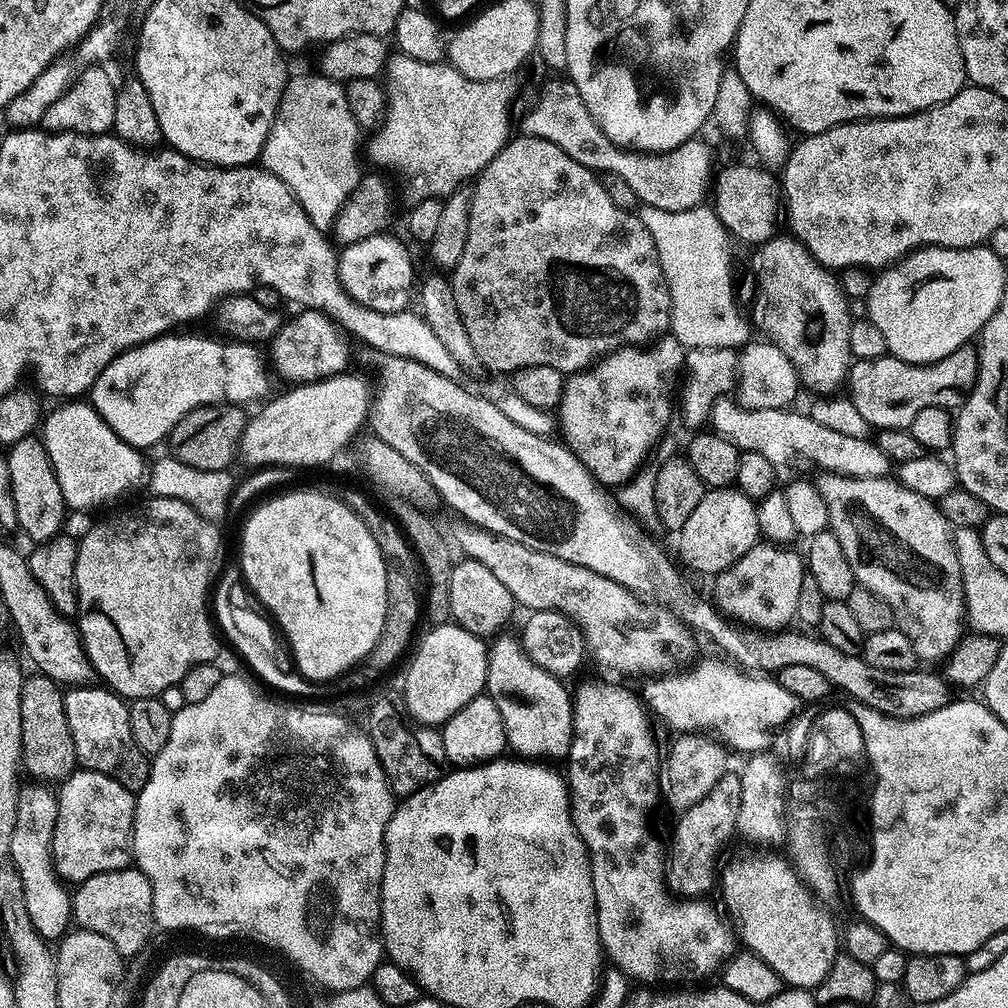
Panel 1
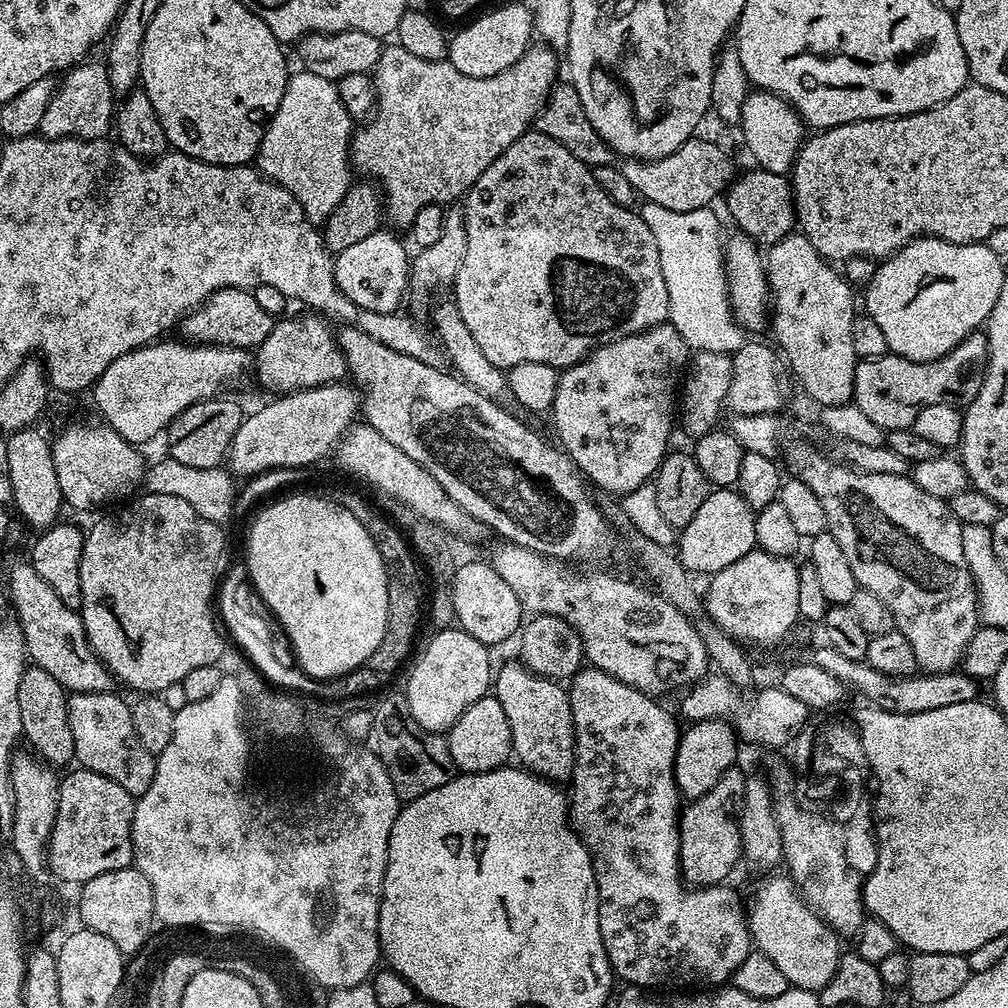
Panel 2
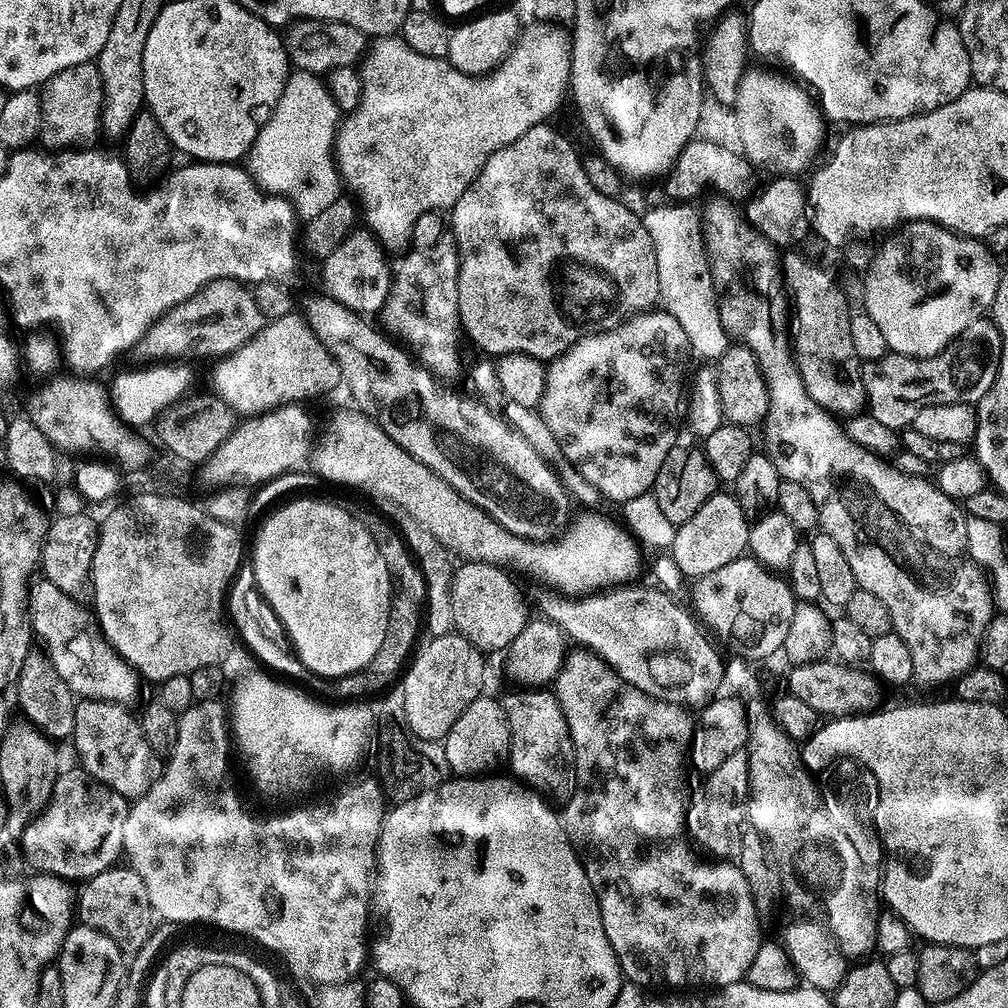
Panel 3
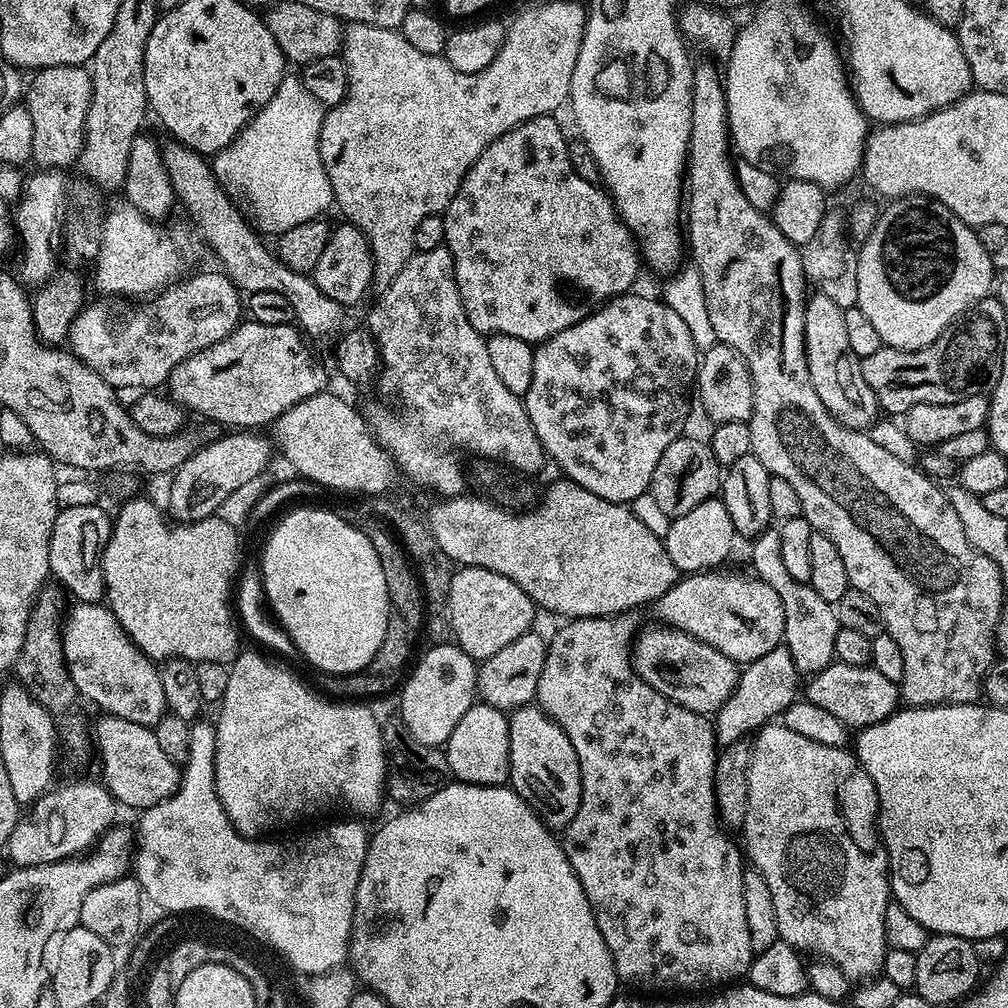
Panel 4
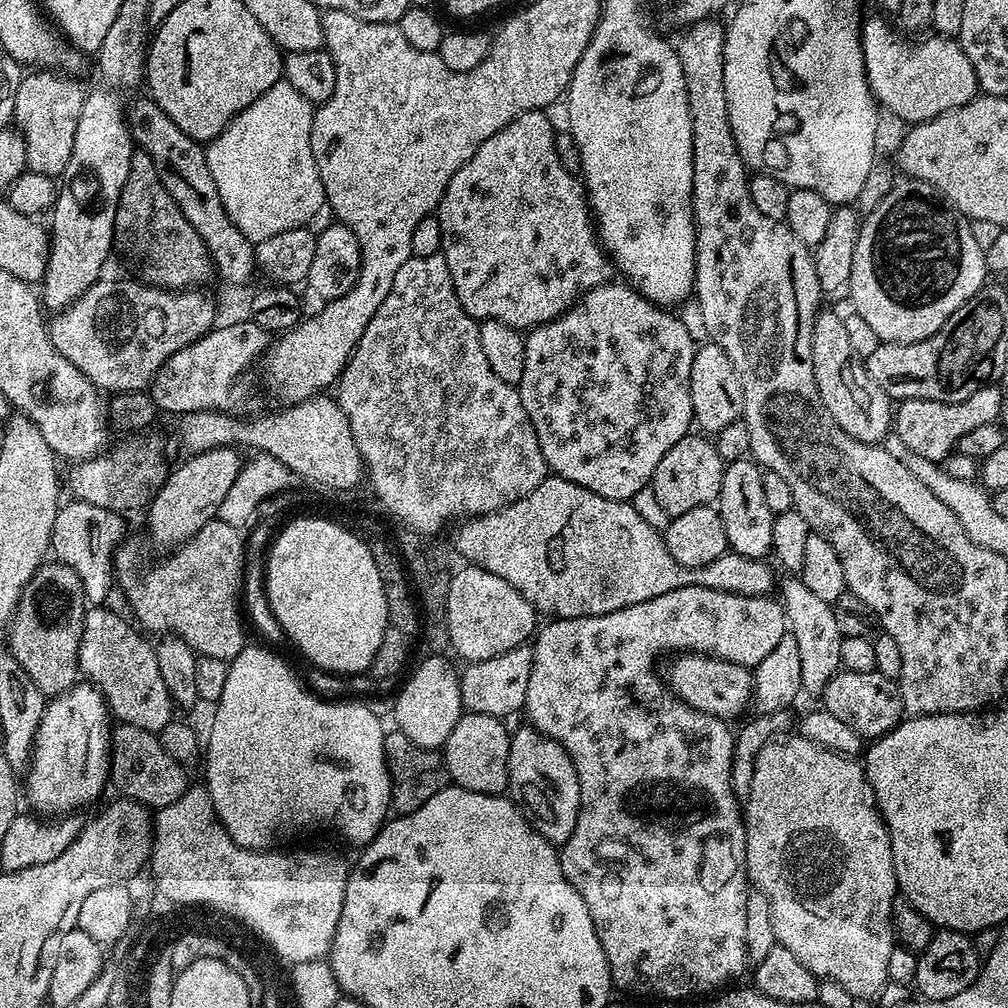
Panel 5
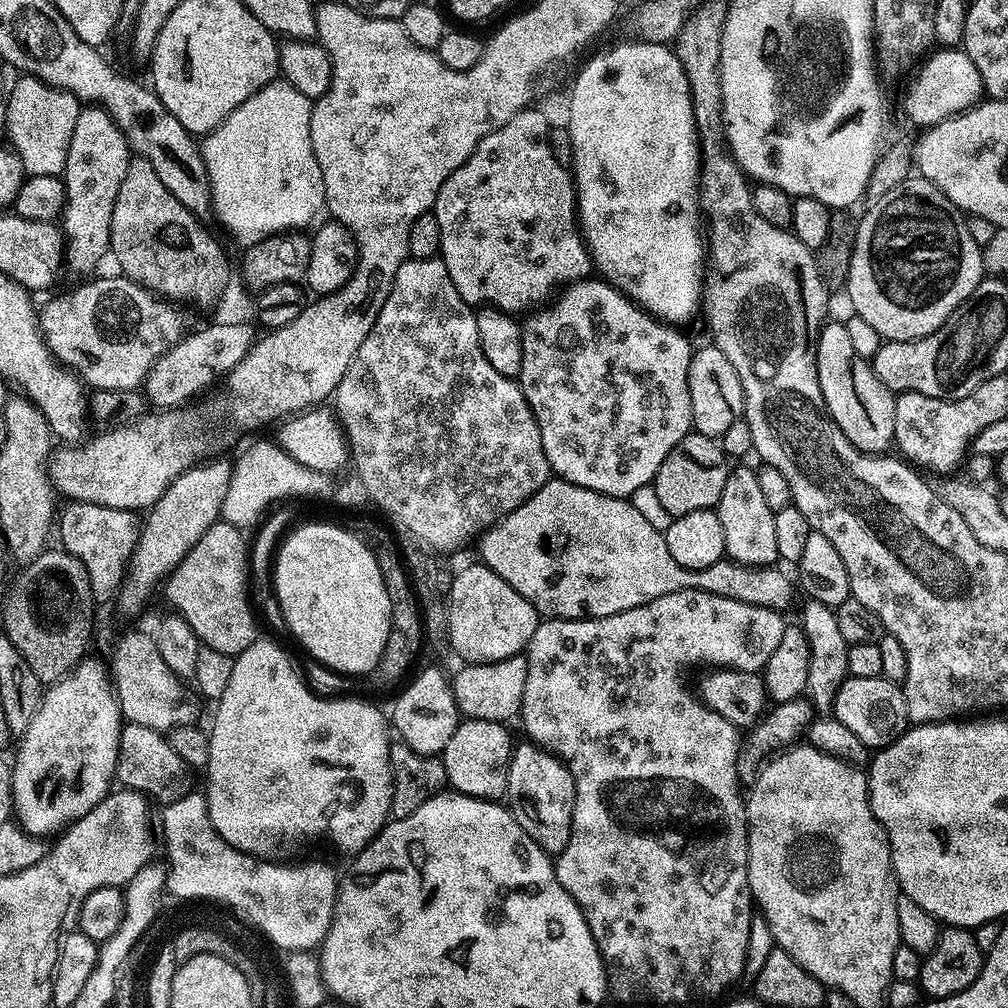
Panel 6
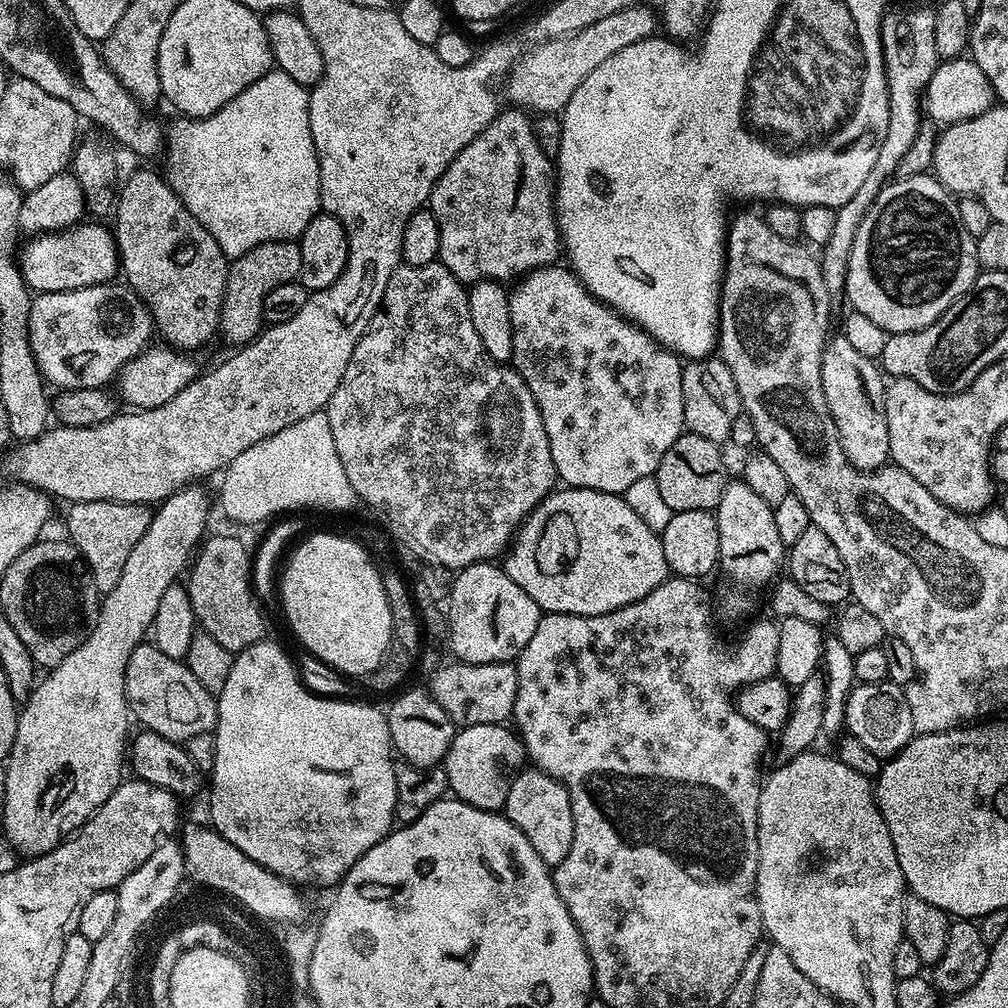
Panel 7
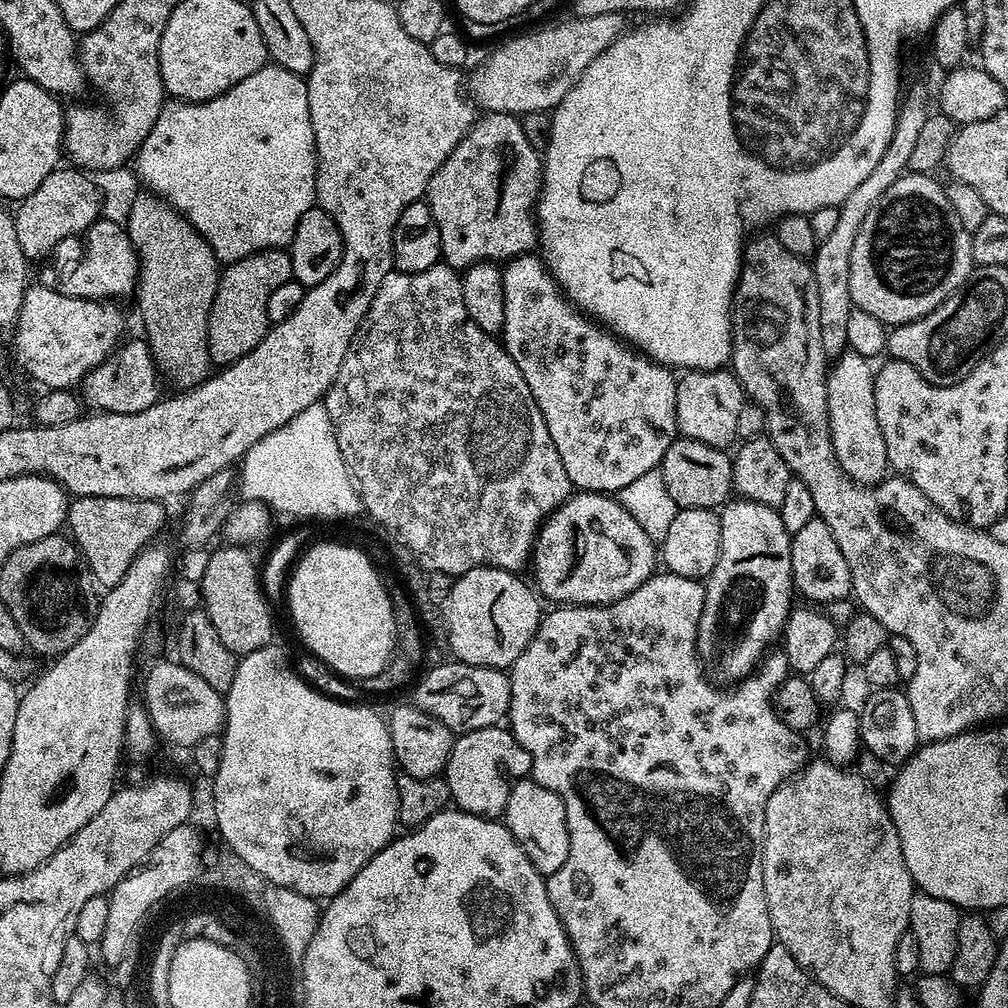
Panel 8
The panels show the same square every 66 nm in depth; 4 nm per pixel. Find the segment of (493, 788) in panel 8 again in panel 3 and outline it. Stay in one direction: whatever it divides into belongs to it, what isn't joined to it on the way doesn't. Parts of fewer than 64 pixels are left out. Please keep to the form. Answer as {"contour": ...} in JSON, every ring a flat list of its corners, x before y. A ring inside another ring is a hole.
{"contour":[[482,694,450,726,450,730,442,741,446,750,446,762,449,769,460,778,479,778,485,774,492,774,496,768,508,759,508,751,512,745,510,726,504,713,503,703,499,699,491,700,488,694]]}

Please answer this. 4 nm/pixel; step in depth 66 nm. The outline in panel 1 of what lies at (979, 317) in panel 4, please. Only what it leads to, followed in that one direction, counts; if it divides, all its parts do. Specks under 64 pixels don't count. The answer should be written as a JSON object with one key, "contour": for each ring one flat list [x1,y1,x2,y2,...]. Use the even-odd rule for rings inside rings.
{"contour":[[972,346,954,350,954,354,946,354,946,358,933,364,911,364,891,354,873,360,856,360,848,369,846,392,873,429,911,429,918,410,926,410,926,406,959,409,976,385,979,361,977,349]]}

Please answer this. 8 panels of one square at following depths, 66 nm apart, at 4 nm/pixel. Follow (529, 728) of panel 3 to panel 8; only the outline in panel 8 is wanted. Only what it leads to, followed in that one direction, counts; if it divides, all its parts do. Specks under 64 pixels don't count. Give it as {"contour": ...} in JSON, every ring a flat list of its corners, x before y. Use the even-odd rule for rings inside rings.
{"contour":[[531,778,518,780,510,790,502,823,514,834,518,846,522,846,541,876,547,878,562,870,562,862,570,854,570,830,566,826,566,806,562,806,562,798,554,790,546,790,546,786]]}

